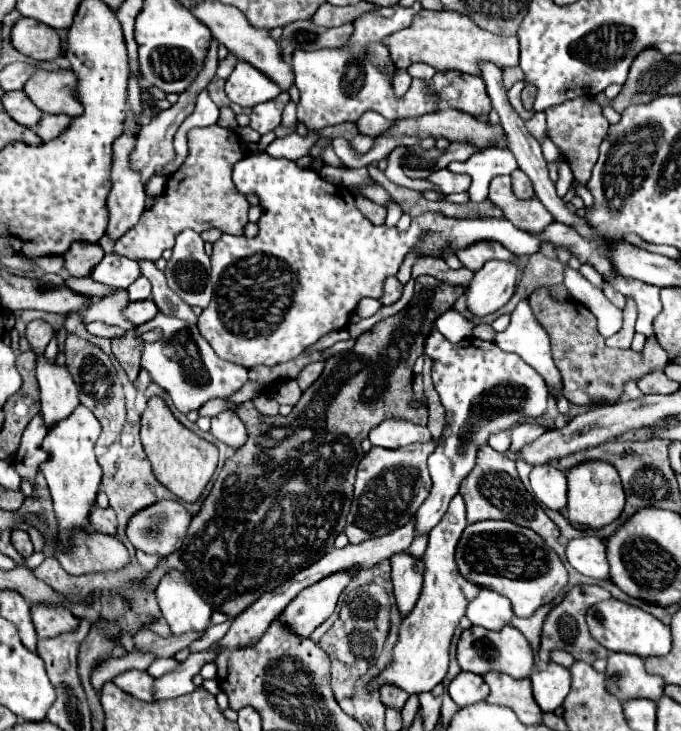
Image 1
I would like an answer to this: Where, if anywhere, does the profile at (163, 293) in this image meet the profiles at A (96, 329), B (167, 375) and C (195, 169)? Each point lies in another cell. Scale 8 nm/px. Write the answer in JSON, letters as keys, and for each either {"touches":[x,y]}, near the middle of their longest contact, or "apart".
{"A":"apart","B":{"touches":[178,318]},"C":{"touches":[146,259]}}

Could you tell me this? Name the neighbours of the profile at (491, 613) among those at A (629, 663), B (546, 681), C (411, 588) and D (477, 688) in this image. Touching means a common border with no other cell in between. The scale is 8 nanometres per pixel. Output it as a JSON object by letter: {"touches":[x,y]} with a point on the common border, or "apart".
{"A":"apart","B":"apart","C":"apart","D":"apart"}

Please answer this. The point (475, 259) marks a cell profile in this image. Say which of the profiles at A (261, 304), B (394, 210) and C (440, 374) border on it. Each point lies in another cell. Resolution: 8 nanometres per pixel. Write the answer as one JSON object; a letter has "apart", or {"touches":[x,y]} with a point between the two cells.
{"A":{"touches":[488,240]},"B":"apart","C":"apart"}

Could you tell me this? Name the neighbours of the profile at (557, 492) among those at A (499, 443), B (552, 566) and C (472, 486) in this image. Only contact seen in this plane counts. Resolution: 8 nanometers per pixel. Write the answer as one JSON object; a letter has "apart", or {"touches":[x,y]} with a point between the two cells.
{"A":"apart","B":"apart","C":{"touches":[536,498]}}

